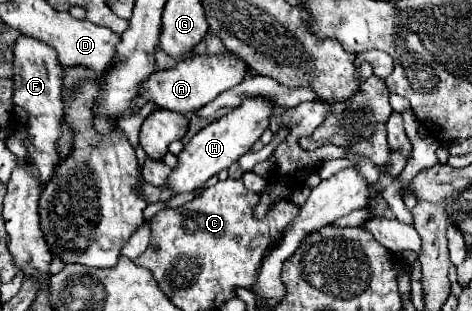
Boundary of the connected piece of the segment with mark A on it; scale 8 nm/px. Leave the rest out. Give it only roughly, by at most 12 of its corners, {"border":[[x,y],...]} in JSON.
{"border":[[233,54],[181,60],[155,70],[139,94],[191,114],[239,84]]}

